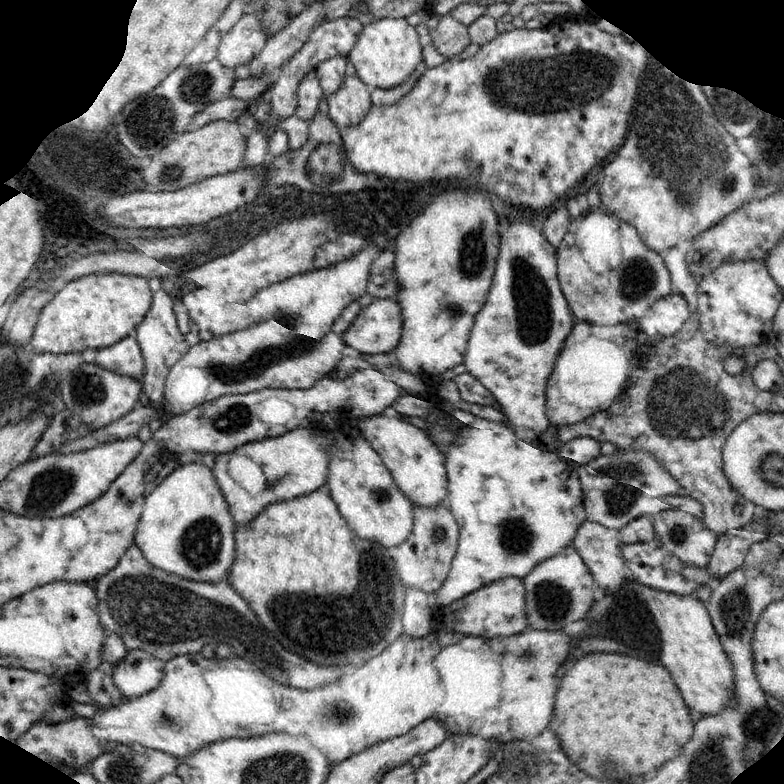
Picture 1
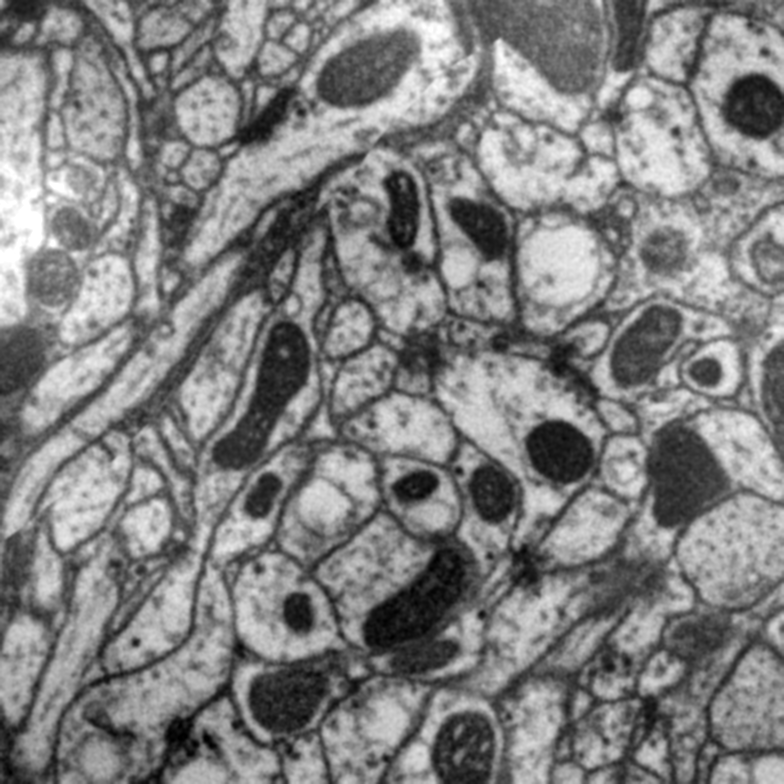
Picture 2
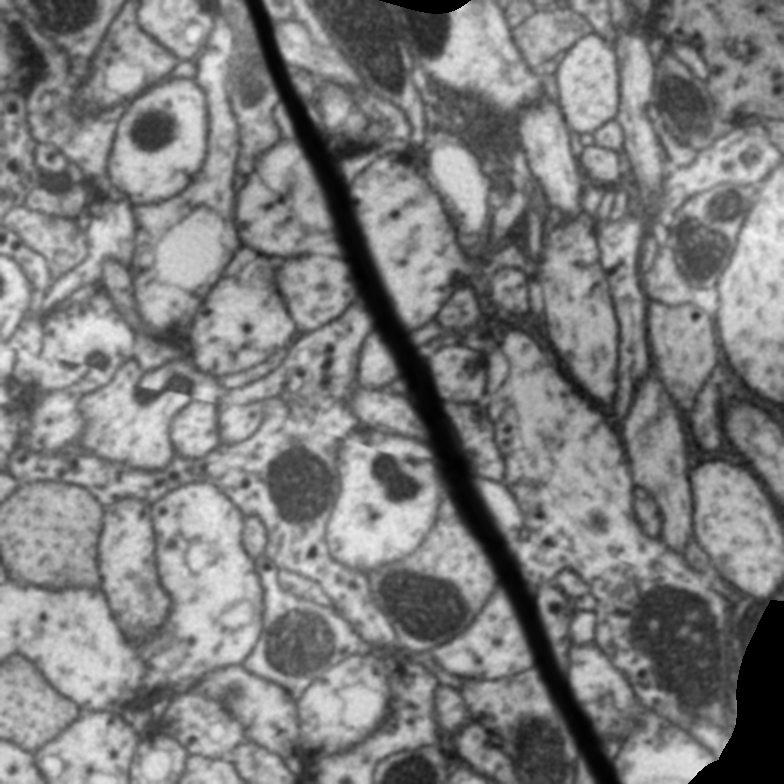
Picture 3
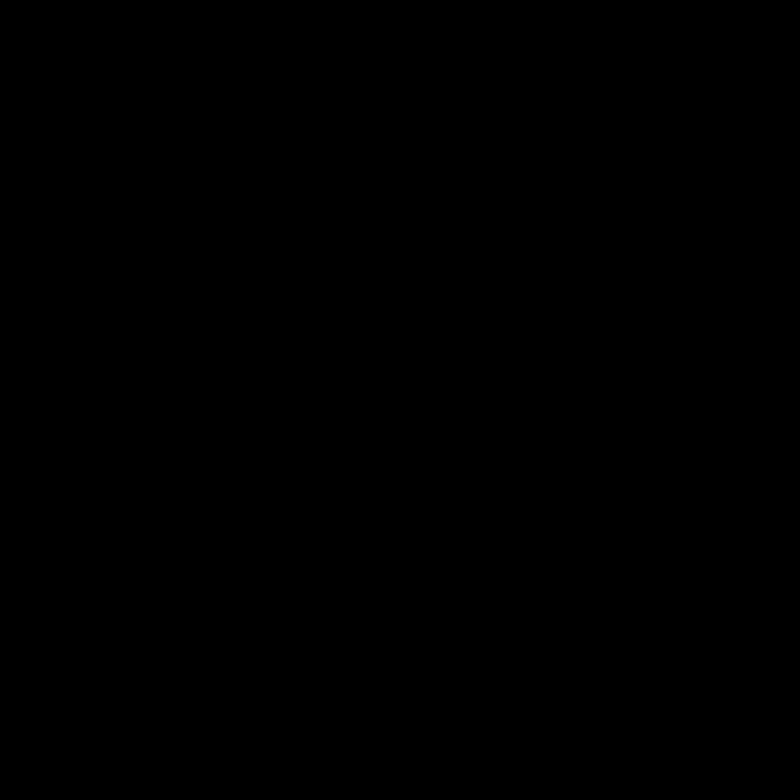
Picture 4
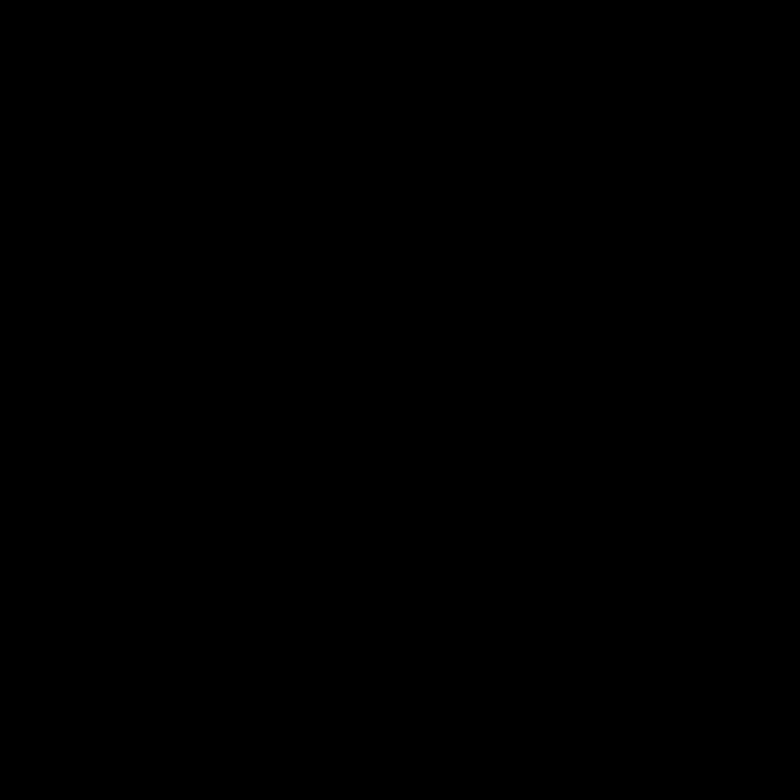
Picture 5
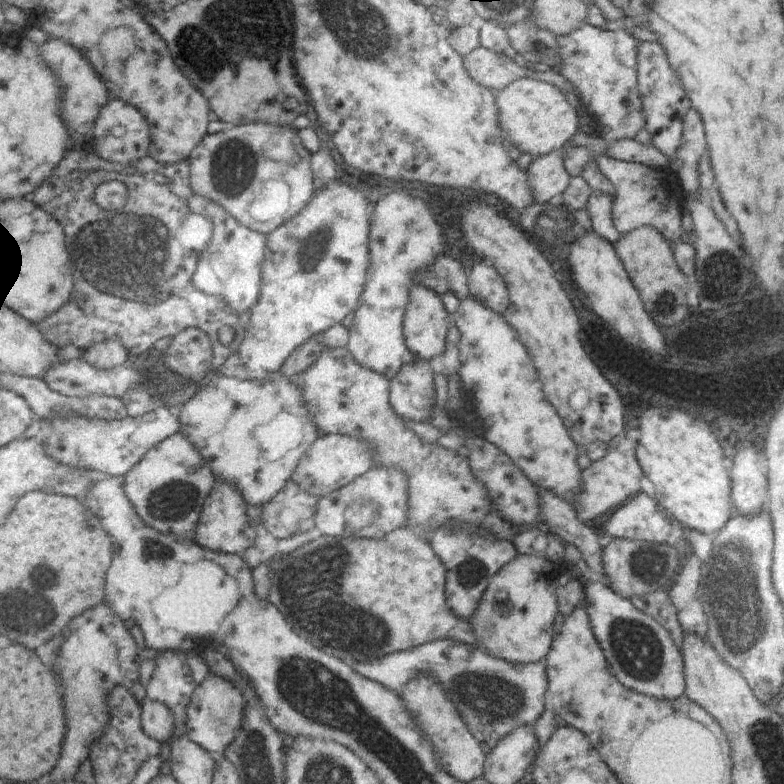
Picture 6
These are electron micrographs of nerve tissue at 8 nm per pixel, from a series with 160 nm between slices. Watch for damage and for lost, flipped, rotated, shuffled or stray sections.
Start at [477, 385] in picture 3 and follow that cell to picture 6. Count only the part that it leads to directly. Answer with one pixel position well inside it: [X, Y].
[425, 326]

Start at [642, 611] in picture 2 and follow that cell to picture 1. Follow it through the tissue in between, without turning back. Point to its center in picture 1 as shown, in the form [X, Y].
[444, 771]

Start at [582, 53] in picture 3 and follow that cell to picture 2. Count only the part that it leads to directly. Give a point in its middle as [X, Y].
[208, 113]

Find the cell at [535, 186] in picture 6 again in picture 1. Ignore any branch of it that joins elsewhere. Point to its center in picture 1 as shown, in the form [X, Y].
[349, 105]

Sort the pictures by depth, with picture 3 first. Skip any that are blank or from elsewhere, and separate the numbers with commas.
3, 2, 1, 6

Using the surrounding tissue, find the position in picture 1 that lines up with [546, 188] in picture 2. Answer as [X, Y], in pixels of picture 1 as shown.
[610, 300]

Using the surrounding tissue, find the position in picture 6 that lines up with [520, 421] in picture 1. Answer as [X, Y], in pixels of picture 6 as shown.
[268, 349]

